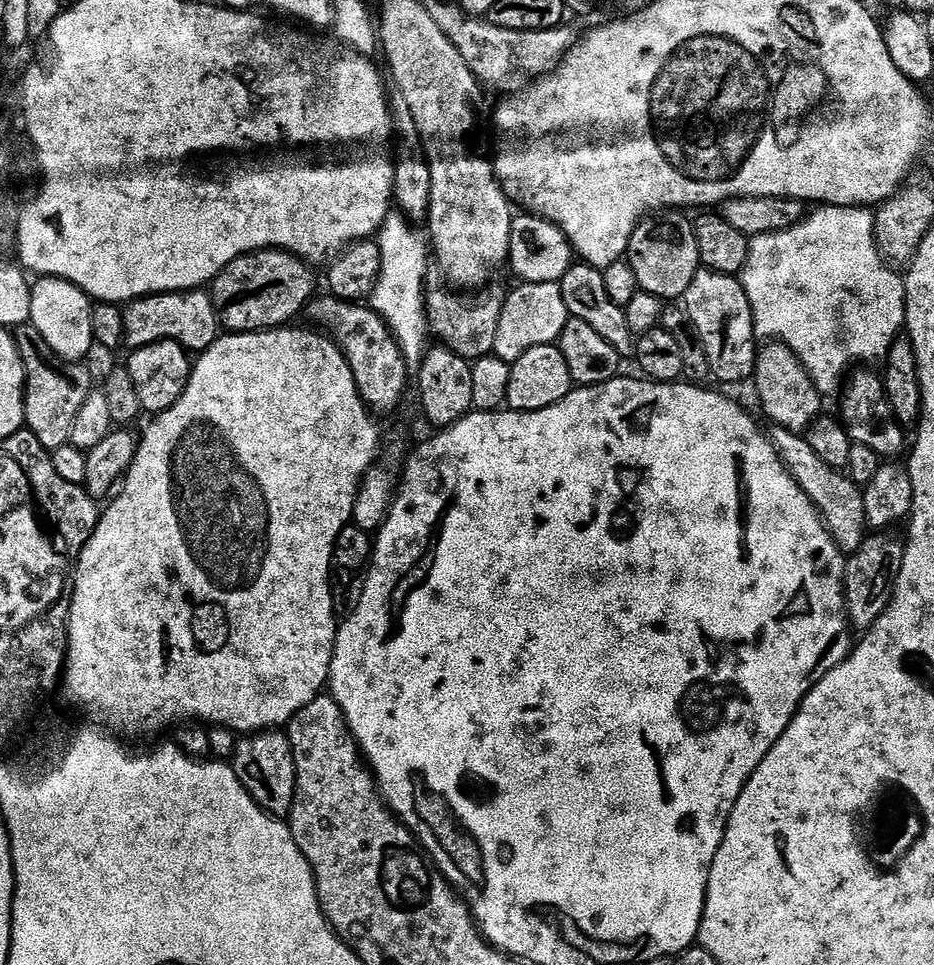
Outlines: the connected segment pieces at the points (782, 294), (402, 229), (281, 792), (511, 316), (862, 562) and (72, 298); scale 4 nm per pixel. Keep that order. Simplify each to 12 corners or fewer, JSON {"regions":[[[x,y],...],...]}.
{"regions":[[[867,207],[751,237],[756,335],[817,390],[876,366],[905,277]],[[385,223],[370,306],[416,362],[429,339],[430,244]],[[280,730],[245,735],[230,757],[269,816],[291,813],[296,767]],[[559,283],[505,295],[492,347],[507,362],[556,344],[570,318]],[[865,535],[844,565],[844,607],[863,634],[902,570],[905,541]],[[56,276],[31,285],[31,324],[64,362],[94,341],[93,301]]]}

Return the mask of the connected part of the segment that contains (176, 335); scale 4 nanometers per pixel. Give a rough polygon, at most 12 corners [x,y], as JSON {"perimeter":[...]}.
{"perimeter":[[204,290],[158,292],[123,309],[132,350],[173,340],[206,351],[222,332]]}

